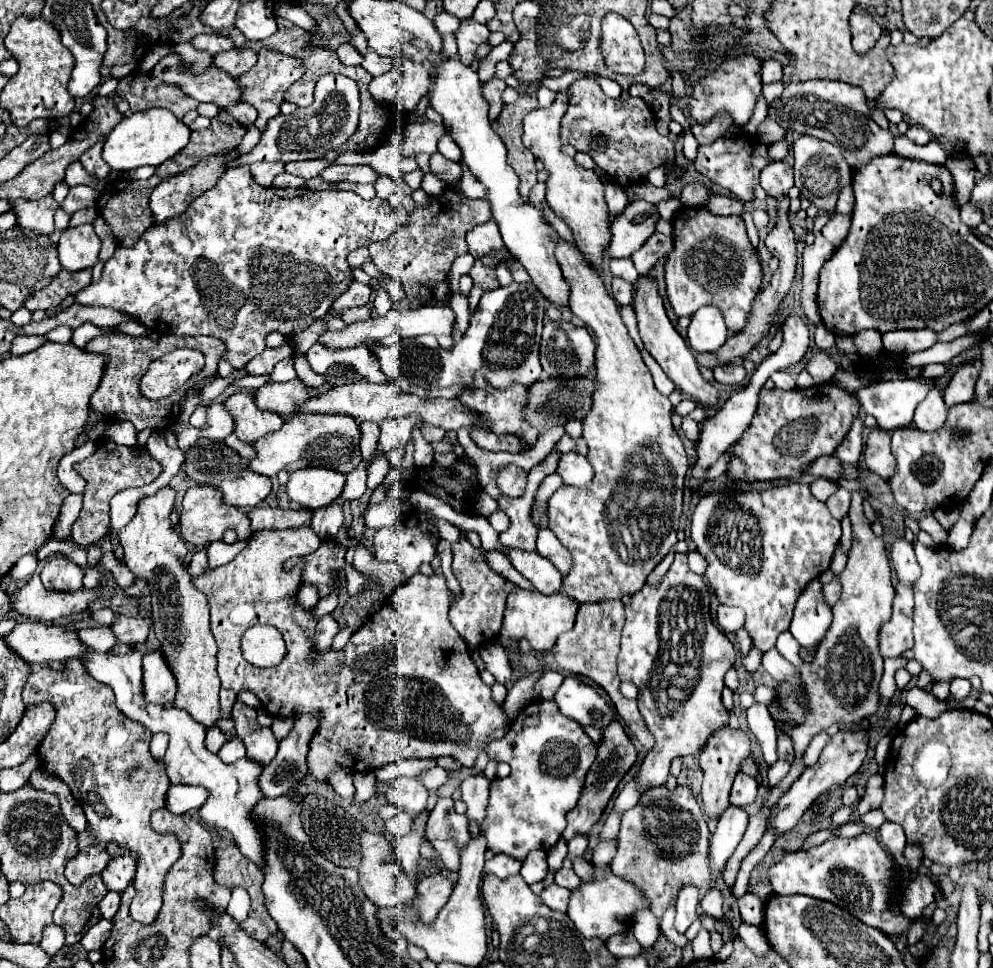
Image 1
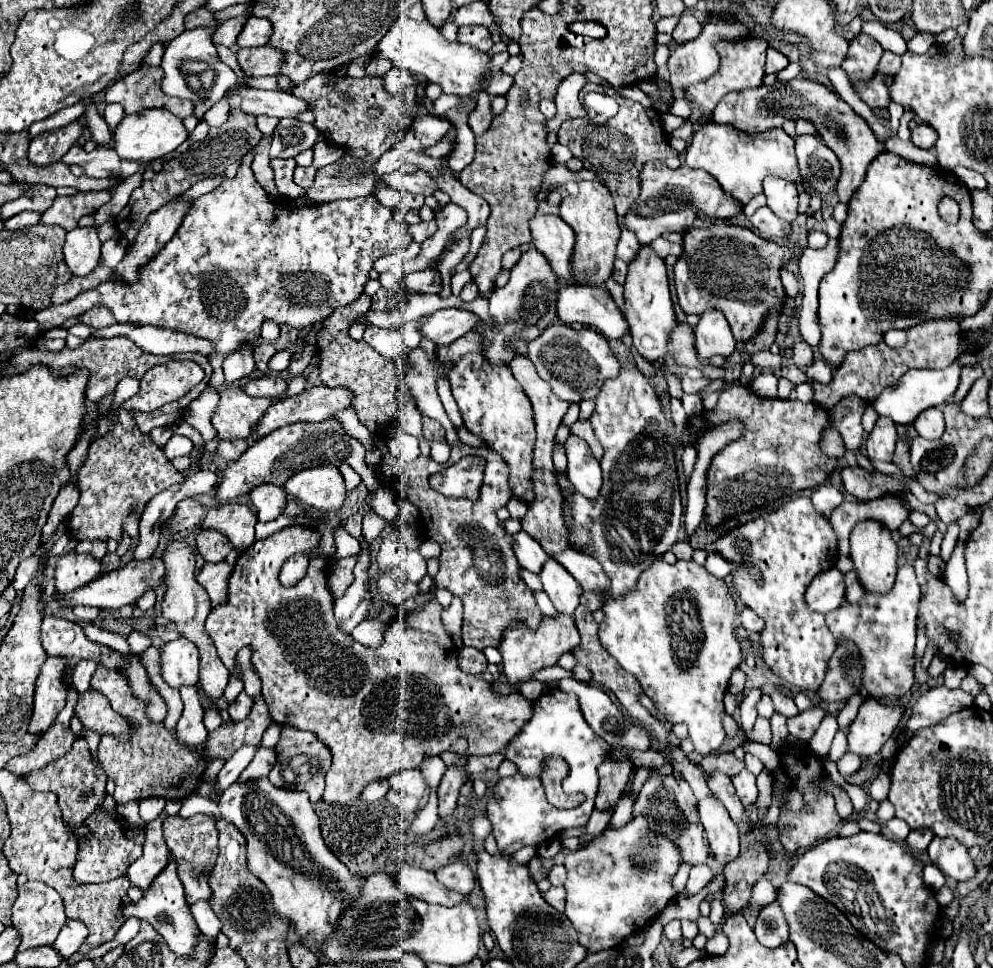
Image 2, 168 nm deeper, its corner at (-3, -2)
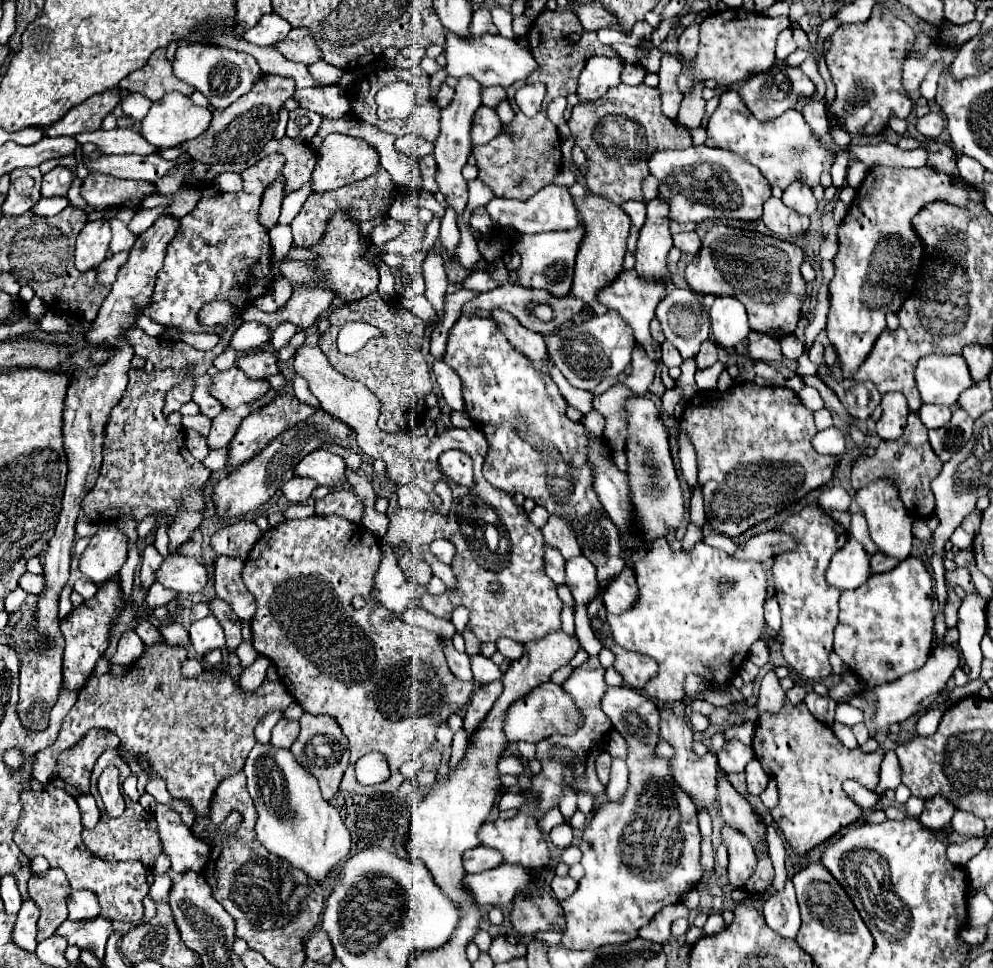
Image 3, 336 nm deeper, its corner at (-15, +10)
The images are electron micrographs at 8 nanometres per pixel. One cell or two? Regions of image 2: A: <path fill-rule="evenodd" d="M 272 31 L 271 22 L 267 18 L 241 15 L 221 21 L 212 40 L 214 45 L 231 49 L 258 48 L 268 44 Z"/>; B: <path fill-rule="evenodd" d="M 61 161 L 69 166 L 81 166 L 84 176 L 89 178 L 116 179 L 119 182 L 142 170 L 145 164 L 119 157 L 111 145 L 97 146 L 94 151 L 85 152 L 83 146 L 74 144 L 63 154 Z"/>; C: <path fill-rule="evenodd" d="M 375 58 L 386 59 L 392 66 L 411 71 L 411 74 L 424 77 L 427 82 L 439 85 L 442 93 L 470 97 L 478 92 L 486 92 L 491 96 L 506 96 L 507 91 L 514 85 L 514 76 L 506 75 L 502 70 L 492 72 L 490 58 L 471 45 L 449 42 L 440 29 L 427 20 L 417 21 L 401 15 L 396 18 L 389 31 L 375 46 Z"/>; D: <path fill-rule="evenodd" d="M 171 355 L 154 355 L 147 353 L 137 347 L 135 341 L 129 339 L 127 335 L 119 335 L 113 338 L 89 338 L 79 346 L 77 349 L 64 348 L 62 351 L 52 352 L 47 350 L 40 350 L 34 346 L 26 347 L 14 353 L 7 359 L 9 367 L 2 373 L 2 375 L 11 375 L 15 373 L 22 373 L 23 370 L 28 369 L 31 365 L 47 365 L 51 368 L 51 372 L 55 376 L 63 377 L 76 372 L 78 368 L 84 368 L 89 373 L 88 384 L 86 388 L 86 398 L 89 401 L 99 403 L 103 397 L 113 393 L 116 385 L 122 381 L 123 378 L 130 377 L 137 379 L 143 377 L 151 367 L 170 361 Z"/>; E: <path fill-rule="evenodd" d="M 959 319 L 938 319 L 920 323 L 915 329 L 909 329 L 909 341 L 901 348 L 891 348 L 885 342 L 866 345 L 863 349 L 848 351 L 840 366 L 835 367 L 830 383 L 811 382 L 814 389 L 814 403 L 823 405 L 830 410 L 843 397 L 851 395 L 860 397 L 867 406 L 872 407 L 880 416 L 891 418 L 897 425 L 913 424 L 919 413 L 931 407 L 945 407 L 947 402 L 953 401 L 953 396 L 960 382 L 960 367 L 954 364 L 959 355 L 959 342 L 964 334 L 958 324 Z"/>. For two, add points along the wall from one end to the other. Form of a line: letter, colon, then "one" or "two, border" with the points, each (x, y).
A: two, border (248, 16), (236, 37), (236, 47)
B: one
C: one
D: one
E: two, border (953, 364), (944, 368), (911, 368), (866, 402)

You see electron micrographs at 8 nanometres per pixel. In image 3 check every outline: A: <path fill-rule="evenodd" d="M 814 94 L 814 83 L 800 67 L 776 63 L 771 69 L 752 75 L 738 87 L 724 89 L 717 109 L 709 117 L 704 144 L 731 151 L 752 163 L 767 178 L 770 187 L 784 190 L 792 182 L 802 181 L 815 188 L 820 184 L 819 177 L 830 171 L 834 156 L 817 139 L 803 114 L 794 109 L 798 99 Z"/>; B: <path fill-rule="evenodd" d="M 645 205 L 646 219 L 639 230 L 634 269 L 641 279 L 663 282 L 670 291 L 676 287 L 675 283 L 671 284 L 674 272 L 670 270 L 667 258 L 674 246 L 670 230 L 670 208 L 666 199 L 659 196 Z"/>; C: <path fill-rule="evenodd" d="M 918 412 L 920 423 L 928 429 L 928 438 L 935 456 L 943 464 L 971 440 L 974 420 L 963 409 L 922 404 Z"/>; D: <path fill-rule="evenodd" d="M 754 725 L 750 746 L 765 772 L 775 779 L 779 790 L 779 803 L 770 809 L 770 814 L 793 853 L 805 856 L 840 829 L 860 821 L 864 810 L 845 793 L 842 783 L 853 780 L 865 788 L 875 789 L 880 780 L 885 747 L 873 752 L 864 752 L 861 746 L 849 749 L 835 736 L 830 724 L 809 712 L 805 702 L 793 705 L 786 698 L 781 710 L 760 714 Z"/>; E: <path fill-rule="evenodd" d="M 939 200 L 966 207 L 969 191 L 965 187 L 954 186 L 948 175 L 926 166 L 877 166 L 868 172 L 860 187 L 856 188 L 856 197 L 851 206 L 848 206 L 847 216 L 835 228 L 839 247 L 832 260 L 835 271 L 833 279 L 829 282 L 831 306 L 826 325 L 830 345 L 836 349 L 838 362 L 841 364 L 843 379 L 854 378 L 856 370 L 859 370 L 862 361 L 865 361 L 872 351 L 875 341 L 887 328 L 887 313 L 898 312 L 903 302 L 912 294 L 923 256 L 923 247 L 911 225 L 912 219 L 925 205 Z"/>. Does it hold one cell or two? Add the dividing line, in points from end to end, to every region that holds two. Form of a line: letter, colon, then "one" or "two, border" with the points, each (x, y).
A: two, border (738, 87), (738, 94), (744, 104), (761, 121), (778, 116), (788, 109), (793, 109)
B: one
C: two, border (953, 409), (950, 418), (943, 426), (928, 430)
D: one
E: one

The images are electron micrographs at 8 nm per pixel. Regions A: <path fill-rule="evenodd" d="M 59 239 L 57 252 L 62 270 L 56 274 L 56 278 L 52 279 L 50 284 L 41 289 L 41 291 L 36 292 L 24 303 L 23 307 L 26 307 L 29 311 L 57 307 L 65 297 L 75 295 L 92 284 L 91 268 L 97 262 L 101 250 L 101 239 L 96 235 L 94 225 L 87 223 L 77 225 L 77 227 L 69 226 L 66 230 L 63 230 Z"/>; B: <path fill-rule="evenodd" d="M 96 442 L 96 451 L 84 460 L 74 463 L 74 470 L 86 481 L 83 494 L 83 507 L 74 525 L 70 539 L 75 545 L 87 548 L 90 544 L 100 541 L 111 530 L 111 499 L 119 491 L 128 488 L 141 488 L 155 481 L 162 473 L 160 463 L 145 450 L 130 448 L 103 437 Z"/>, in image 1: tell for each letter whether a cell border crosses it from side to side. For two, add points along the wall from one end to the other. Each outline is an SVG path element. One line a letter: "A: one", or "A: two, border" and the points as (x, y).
A: two, border (62, 268), (73, 272), (90, 268)
B: one

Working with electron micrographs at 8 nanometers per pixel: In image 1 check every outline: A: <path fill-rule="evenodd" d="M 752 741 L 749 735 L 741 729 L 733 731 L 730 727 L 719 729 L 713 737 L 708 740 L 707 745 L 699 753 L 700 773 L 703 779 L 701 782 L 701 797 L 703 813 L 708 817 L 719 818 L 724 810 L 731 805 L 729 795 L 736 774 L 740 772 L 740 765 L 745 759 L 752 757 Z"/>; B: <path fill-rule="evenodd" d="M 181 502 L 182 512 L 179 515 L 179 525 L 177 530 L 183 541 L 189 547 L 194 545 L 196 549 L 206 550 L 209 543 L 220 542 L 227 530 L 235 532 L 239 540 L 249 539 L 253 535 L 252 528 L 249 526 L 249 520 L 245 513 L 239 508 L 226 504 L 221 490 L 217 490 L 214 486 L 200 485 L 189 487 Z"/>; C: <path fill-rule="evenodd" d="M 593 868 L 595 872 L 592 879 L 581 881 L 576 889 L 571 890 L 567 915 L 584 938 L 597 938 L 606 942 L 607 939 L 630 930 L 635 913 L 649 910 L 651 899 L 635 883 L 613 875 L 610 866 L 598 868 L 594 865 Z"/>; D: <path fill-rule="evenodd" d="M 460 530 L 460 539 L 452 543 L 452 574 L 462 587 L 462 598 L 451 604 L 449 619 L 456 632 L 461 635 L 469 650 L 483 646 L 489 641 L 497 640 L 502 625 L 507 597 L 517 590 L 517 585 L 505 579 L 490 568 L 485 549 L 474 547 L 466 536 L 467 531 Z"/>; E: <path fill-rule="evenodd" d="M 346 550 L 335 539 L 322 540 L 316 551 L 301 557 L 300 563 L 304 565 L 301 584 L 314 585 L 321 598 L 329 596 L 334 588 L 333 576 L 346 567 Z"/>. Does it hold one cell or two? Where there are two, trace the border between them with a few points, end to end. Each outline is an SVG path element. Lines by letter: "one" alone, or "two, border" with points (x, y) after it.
A: one
B: one
C: one
D: one
E: one

